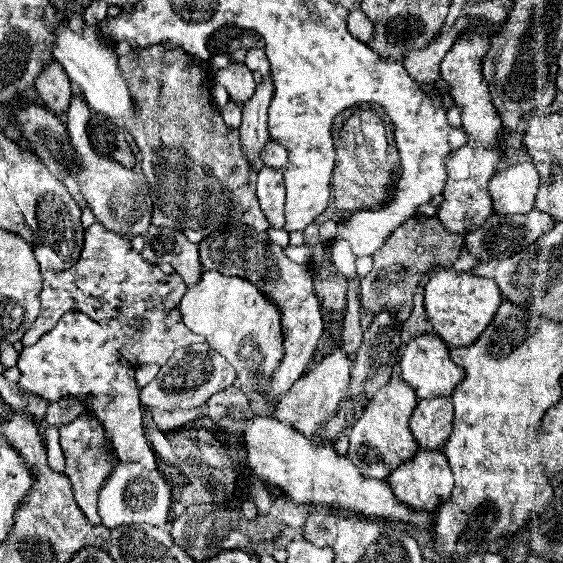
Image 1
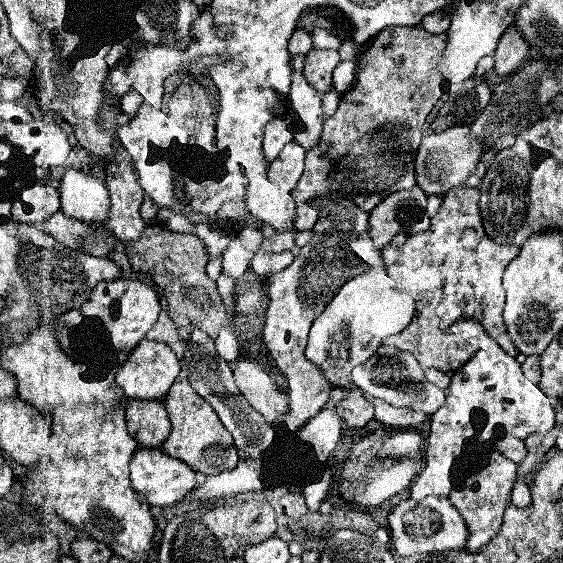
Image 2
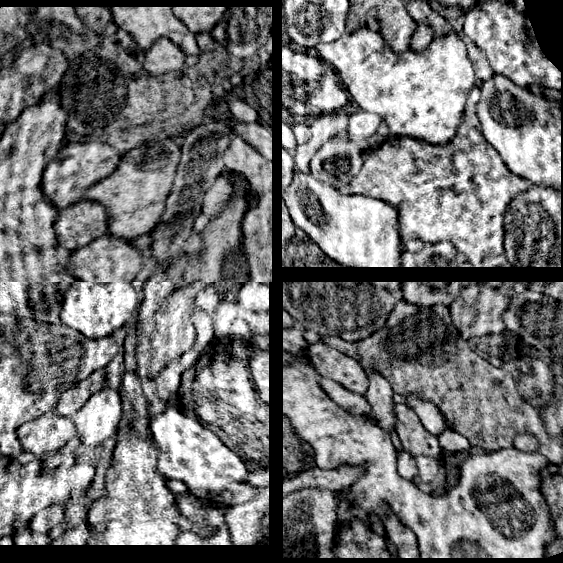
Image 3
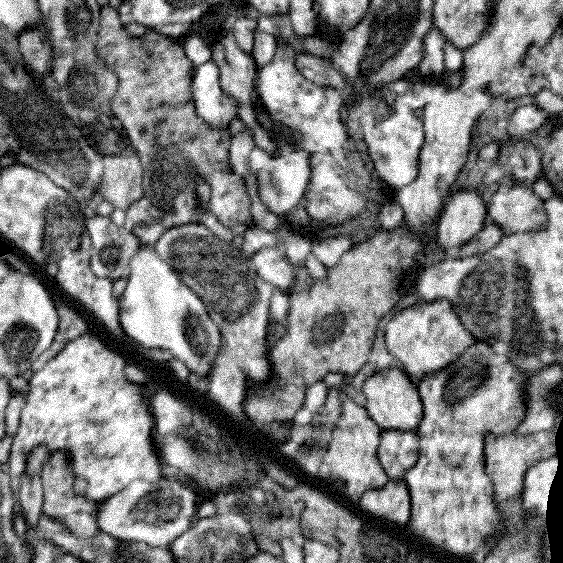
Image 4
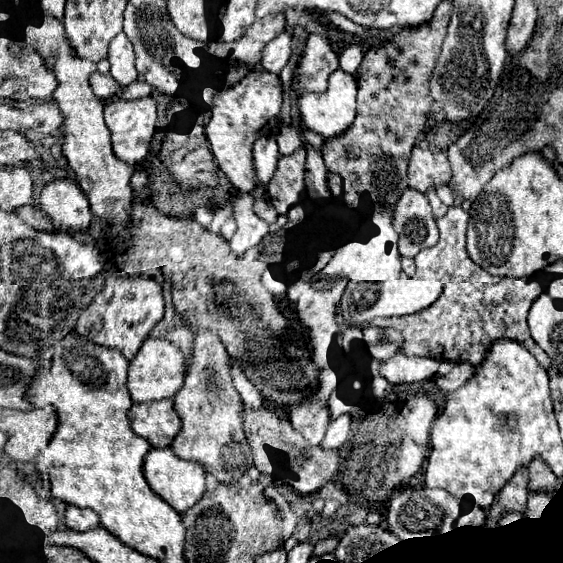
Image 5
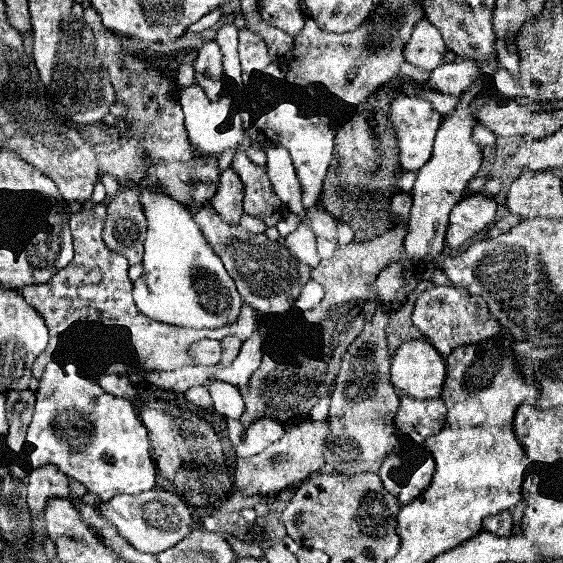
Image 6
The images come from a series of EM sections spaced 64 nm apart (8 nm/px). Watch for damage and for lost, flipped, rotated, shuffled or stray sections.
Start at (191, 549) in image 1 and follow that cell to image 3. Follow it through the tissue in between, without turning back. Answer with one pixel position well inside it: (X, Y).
(243, 29)

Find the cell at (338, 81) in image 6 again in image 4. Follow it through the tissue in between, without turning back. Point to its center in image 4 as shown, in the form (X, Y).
(388, 42)

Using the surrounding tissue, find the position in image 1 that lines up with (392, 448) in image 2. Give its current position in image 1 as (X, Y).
(187, 448)

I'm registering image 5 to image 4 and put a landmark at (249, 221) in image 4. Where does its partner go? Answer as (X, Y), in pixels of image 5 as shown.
(270, 198)

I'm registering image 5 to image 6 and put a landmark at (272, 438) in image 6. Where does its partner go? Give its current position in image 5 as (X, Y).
(306, 435)

